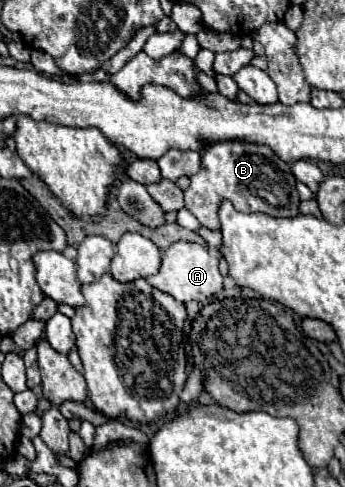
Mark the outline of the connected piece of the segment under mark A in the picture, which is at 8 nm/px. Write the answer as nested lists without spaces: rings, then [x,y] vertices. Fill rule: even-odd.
[[[178,241],[164,251],[160,271],[148,277],[146,281],[152,287],[172,295],[176,301],[182,301],[182,303],[192,299],[204,301],[222,289],[222,275],[218,271],[218,261],[220,261],[220,255],[202,245],[190,243],[190,241]]]

